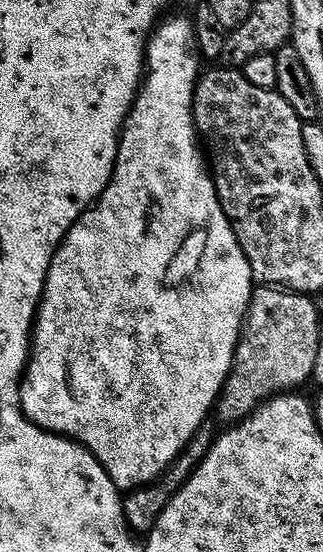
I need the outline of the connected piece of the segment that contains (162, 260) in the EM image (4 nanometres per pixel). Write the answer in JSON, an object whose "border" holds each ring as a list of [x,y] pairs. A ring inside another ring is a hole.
{"border":[[[167,20],[157,27],[148,41],[146,75],[140,95],[136,97],[136,102],[124,122],[120,153],[116,159],[116,172],[112,181],[100,196],[99,203],[89,208],[65,236],[56,257],[52,259],[48,287],[44,289],[44,299],[40,301],[40,311],[36,317],[34,341],[24,373],[24,383],[20,386],[20,404],[24,408],[25,416],[33,420],[39,428],[45,428],[58,436],[67,436],[90,449],[124,494],[156,483],[183,454],[190,438],[198,434],[201,426],[209,423],[220,393],[224,391],[224,386],[232,374],[232,367],[236,365],[236,348],[244,335],[248,308],[252,305],[254,293],[252,264],[248,261],[247,251],[224,210],[223,202],[220,201],[216,181],[196,131],[196,86],[202,75],[196,28],[188,20]]]}

